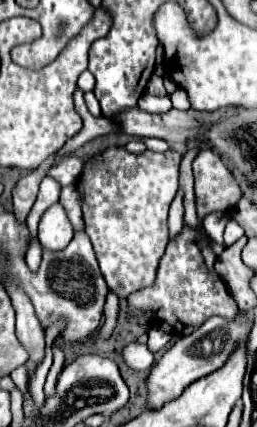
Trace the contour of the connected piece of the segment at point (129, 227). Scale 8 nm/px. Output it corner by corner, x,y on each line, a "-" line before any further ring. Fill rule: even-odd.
111,146
91,156
83,164
83,172
79,176
77,190
83,192
81,210
83,210
83,220
85,220
85,232
91,238
91,244
97,254
107,286
119,298
127,298
131,292
137,292
155,282
159,260
169,242
167,214
169,214
169,204
175,198
177,186
179,186
177,184
179,162
181,162
181,152
177,150
169,150
165,154
151,152
151,150
143,154
131,154
131,152
125,152
125,148
121,146

